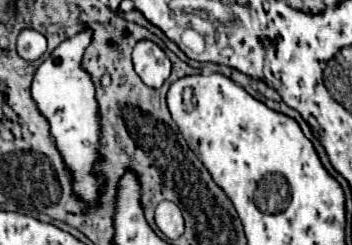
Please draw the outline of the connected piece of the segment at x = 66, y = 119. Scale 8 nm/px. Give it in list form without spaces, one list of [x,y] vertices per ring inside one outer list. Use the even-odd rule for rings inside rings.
[[[85,27],[83,31],[79,31],[71,39],[63,41],[39,65],[33,85],[31,85],[33,99],[35,99],[37,107],[41,109],[41,113],[47,117],[47,121],[51,125],[51,133],[57,141],[57,147],[61,149],[61,155],[65,157],[65,165],[75,177],[73,189],[83,201],[93,201],[97,197],[97,187],[99,187],[99,179],[91,173],[91,169],[97,161],[95,147],[97,147],[97,141],[101,135],[97,101],[95,101],[95,87],[89,79],[89,75],[79,65],[83,51],[91,43],[91,39],[93,39],[93,29]]]

